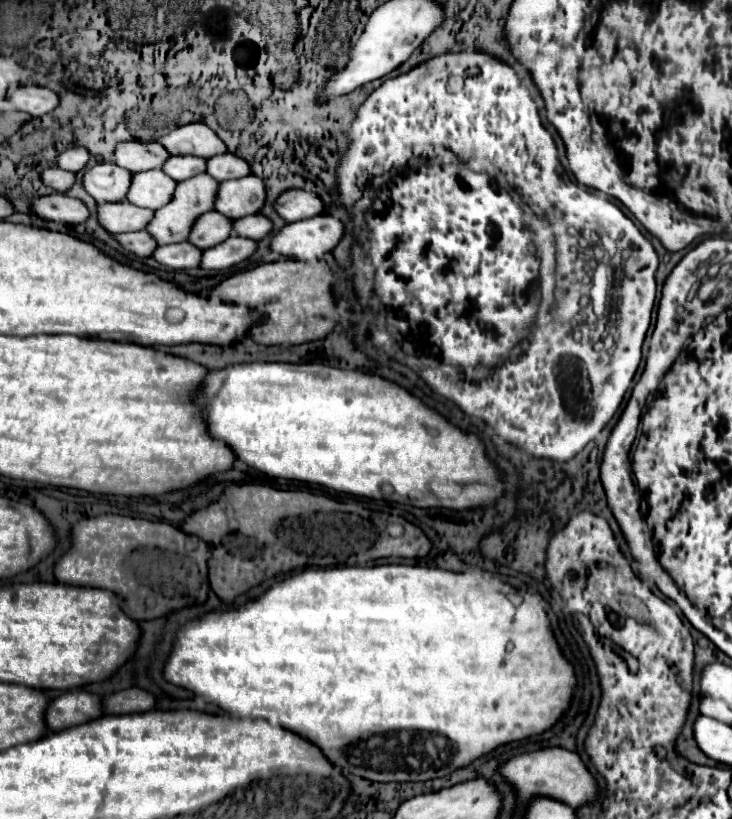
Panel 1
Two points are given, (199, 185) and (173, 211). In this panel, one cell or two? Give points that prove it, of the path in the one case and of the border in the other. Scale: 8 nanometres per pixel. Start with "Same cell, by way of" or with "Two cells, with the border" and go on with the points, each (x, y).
Same cell, by way of (190, 185)

